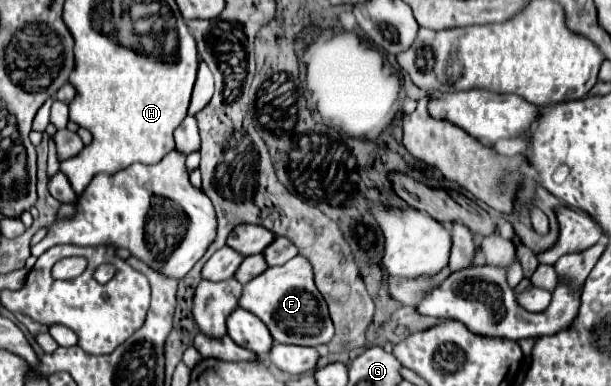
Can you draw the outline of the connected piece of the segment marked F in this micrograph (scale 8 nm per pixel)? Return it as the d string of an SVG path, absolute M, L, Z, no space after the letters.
M301 255L293 257L281 267L269 267L265 273L249 281L243 287L239 307L257 315L273 333L275 343L315 347L321 343L329 343L335 335L335 327L329 317L327 303L321 297L313 279L313 267Z

